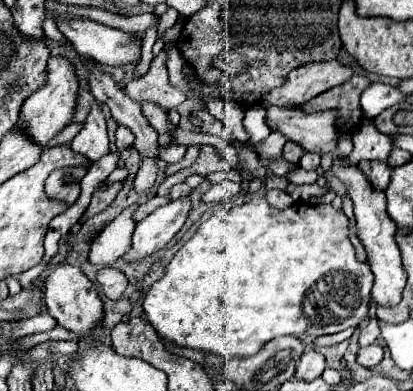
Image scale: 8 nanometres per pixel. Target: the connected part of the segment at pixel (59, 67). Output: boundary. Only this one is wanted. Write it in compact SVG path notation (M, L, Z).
M52 56L48 60L46 84L28 96L20 110L20 124L26 128L26 132L36 144L46 146L60 130L64 130L72 122L76 112L76 102L78 102L78 88L80 82L74 64L66 56Z

